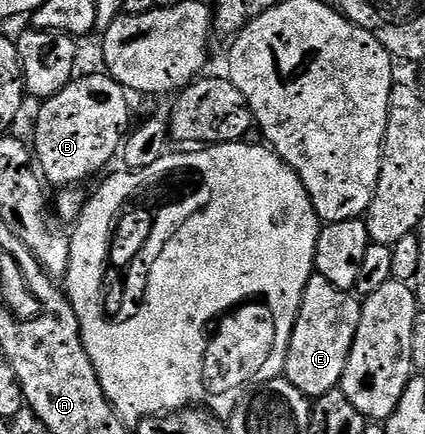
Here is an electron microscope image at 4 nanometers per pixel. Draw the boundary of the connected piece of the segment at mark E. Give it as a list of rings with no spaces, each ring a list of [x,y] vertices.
[[[318,273],[305,285],[301,309],[287,346],[285,378],[308,399],[314,401],[336,390],[343,382],[345,365],[361,321],[363,308],[358,298],[337,289]]]

